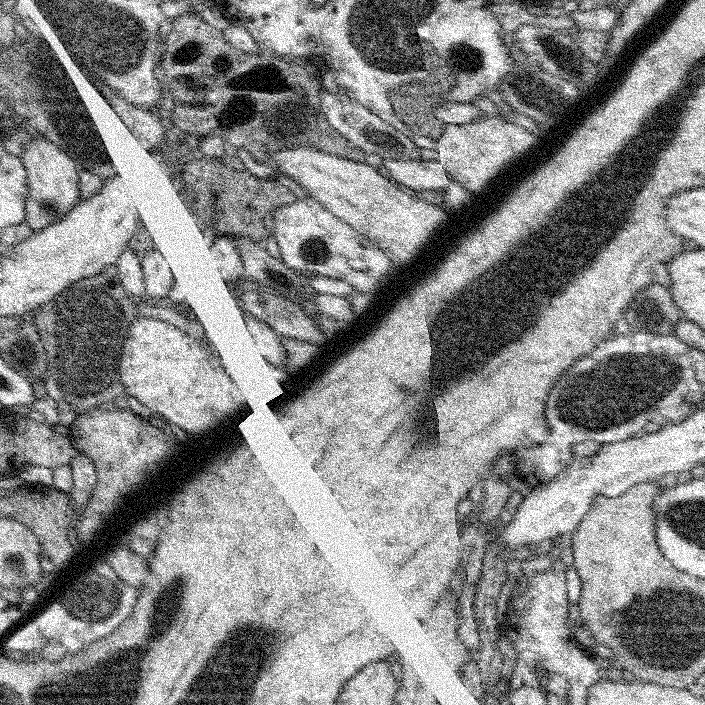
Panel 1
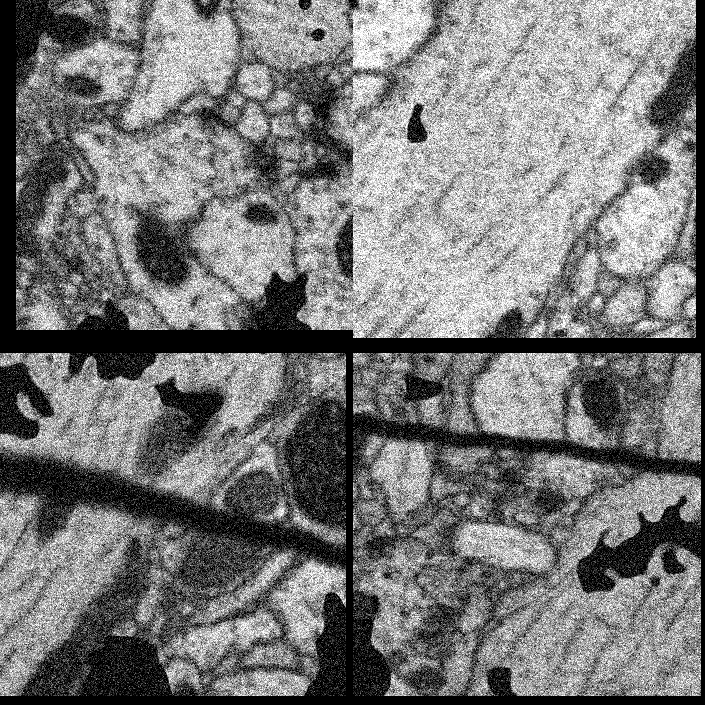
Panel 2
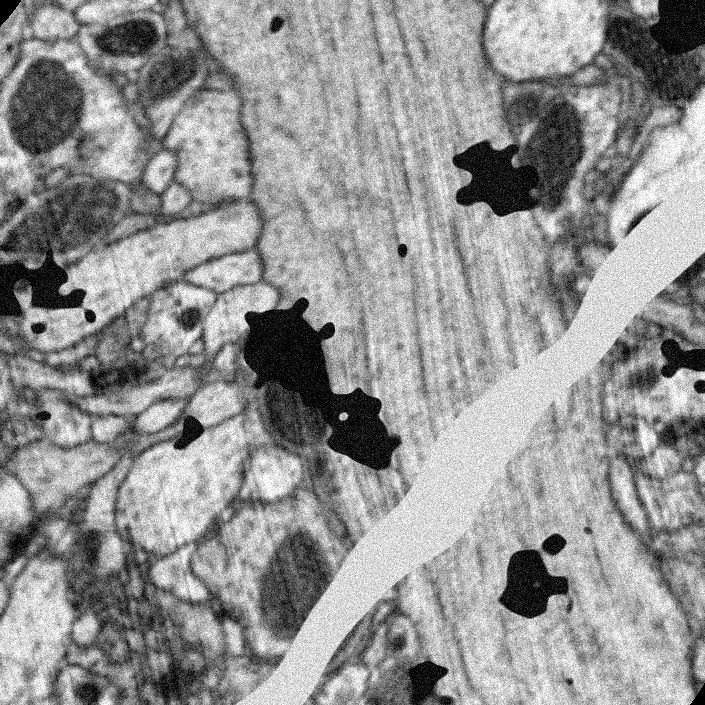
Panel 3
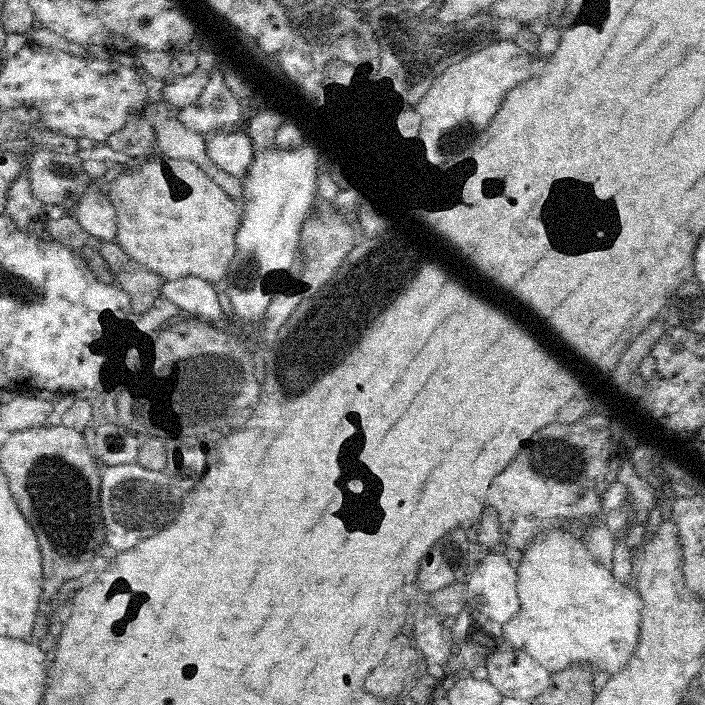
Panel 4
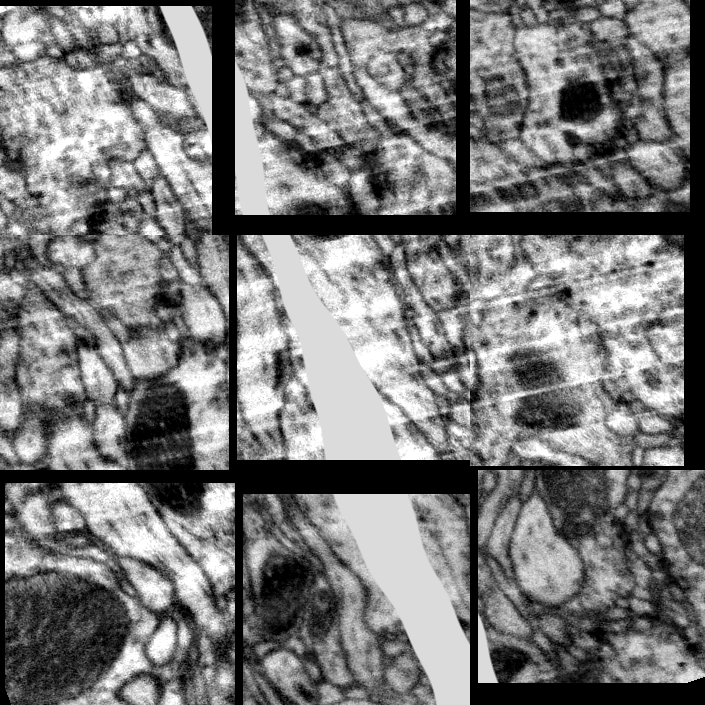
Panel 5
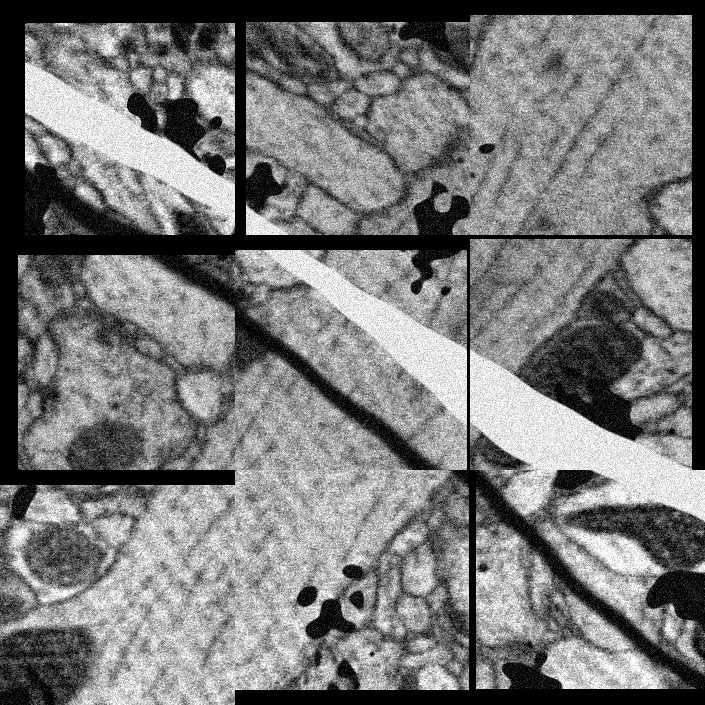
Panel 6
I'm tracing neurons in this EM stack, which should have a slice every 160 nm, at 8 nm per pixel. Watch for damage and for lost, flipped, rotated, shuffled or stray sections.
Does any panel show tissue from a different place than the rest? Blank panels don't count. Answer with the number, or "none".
5

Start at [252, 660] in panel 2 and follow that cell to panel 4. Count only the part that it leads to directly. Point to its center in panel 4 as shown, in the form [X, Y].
[143, 285]

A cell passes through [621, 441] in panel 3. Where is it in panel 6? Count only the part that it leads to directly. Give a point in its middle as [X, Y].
[419, 572]

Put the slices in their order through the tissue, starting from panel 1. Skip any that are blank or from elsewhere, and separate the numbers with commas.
1, 6, 3, 4, 2

